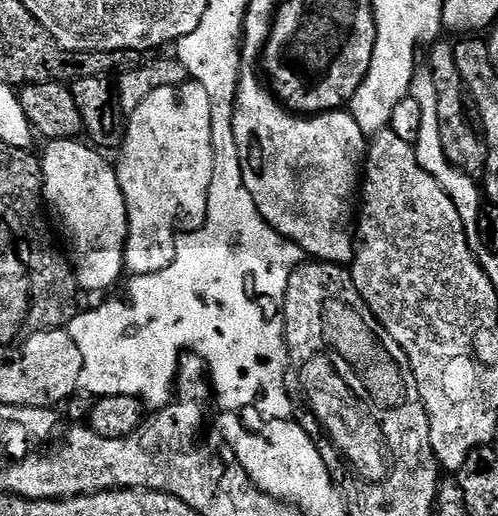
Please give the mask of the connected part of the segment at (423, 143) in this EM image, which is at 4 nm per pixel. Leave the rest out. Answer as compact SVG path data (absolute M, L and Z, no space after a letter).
M417 67L412 79L410 95L414 98L414 102L418 102L418 106L422 106L422 130L418 130L418 138L414 145L418 162L422 166L422 170L426 170L426 174L430 174L440 184L452 184L448 194L451 196L454 206L460 209L460 217L464 223L468 244L474 250L479 249L481 243L478 222L474 222L474 218L480 217L482 192L477 181L473 177L467 176L462 170L455 168L450 162L450 158L446 158L446 150L442 150L442 130L438 130L438 86L434 82L434 74L430 67Z

